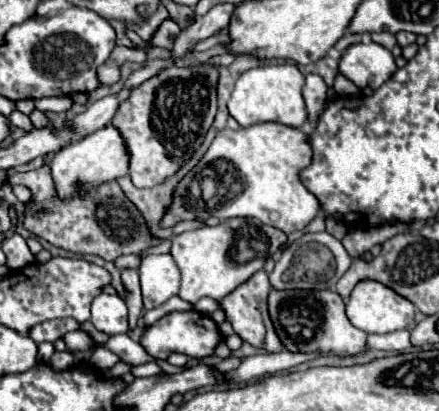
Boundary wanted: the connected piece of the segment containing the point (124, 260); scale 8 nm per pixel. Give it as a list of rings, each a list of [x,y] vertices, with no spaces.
[[[122,255],[114,263],[118,269],[136,269],[140,265],[140,255]]]

